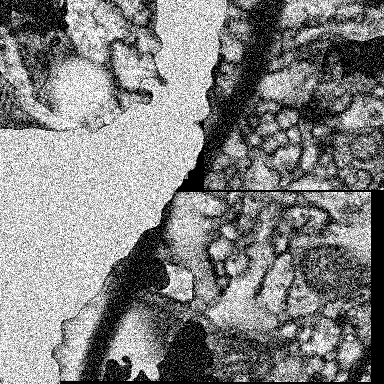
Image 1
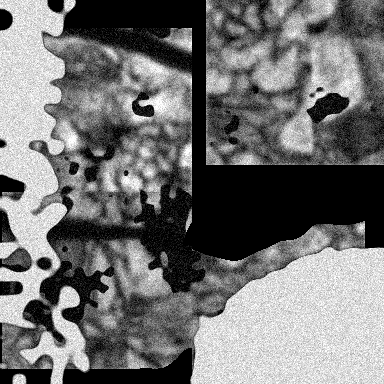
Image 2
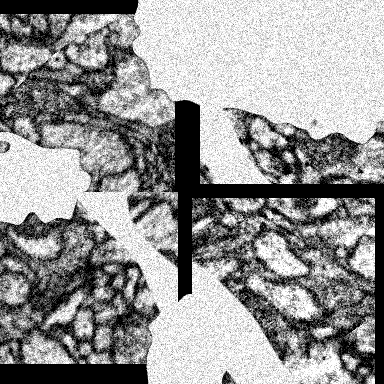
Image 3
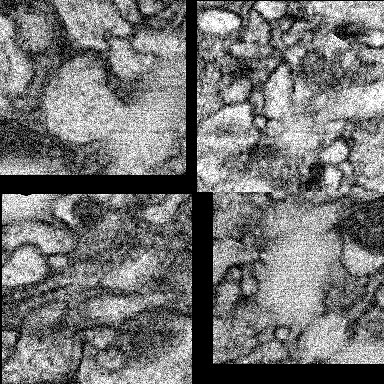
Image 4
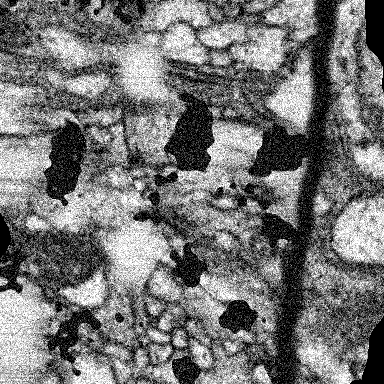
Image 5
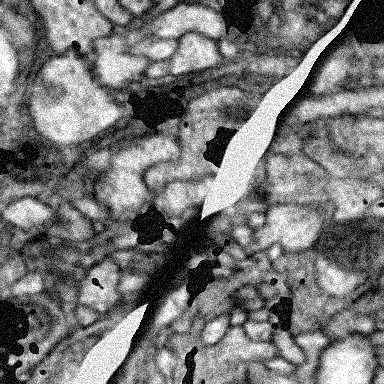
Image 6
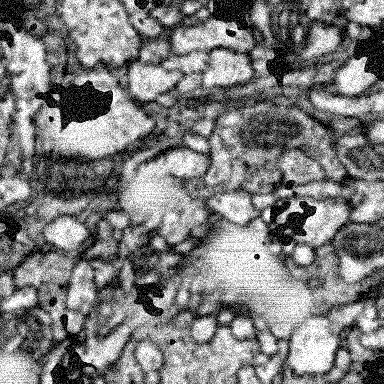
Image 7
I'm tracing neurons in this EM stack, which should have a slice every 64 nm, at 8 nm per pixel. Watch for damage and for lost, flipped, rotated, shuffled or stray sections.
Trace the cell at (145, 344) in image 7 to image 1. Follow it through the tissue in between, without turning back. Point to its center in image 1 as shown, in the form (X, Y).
(324, 334)

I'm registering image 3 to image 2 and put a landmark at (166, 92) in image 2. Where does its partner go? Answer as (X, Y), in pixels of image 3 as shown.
(145, 219)

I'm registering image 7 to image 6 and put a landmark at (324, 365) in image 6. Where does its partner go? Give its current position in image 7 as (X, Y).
(290, 349)

